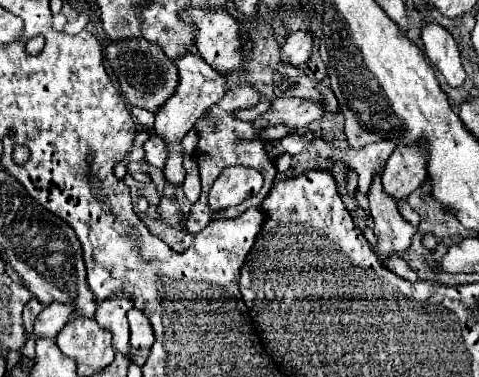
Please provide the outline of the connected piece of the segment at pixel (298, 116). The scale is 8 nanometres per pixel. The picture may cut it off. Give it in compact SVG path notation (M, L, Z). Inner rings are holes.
M277 98L271 110L255 120L255 126L269 128L269 126L285 122L291 128L303 128L321 116L323 116L321 102L309 102L305 98L303 100L301 98L285 98L285 100Z

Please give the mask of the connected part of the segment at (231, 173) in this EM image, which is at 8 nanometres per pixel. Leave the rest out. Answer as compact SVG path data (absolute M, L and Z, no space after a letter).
M229 166L221 172L209 192L211 208L227 208L243 202L261 190L263 176L261 172L245 166Z

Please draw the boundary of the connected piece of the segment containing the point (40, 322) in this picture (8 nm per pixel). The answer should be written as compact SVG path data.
M53 302L47 308L43 308L43 312L37 316L37 320L33 324L31 334L27 336L23 354L31 358L31 354L35 352L37 338L55 338L59 334L59 330L67 324L71 314L73 314L71 306L63 306L63 304L57 304L57 302Z

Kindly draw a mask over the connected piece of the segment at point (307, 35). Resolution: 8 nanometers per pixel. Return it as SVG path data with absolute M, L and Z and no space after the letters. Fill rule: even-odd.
M309 28L297 30L287 36L287 42L281 50L281 60L293 66L301 66L303 62L309 60L311 52L313 52L313 32Z

